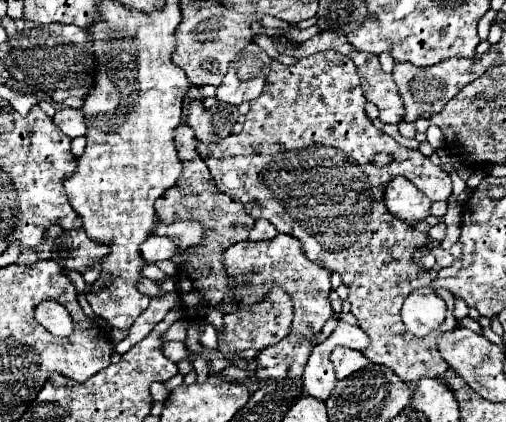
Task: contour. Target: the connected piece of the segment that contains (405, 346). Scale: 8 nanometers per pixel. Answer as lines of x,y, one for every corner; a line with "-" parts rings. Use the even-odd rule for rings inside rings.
324,50
302,58
296,66
284,66
274,60
264,84
264,92
250,102
244,130
240,134
230,134
216,144
198,142
196,150
210,168
220,192
238,198
252,218
266,218
276,226
278,232
298,238
308,260
342,276
342,284
350,288
348,302
352,304
352,314
358,318
360,328
364,328
370,338
364,356
374,364
388,366
404,382
418,382
420,378
440,376
444,370
448,370
448,364
436,348
436,338
454,330
458,322
454,320
454,308
448,308
444,324
436,328
430,338
418,340
414,334
404,330
404,322
400,318
404,300
408,294
412,294
412,290
430,286
432,282
430,276
414,262
414,254
424,250
428,236
414,230
410,224
400,222
396,216
388,216
384,206
384,186
390,178
404,174
434,202
448,199
452,194
452,182
446,172
430,162
430,158
422,156
418,150
400,146
394,138
376,130
364,110
364,104
366,98
362,96
362,88
358,84
356,66
334,50
-
376,152
392,154
394,162
384,168
374,166
372,156

